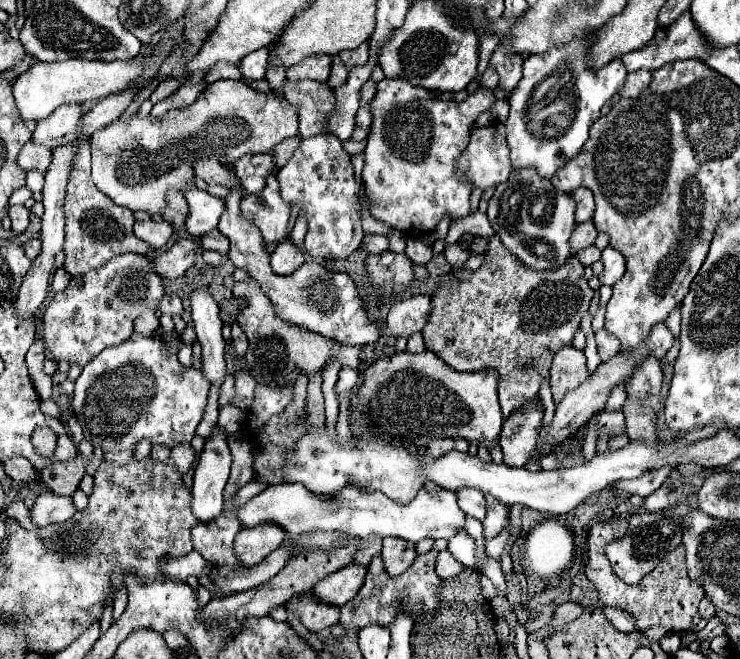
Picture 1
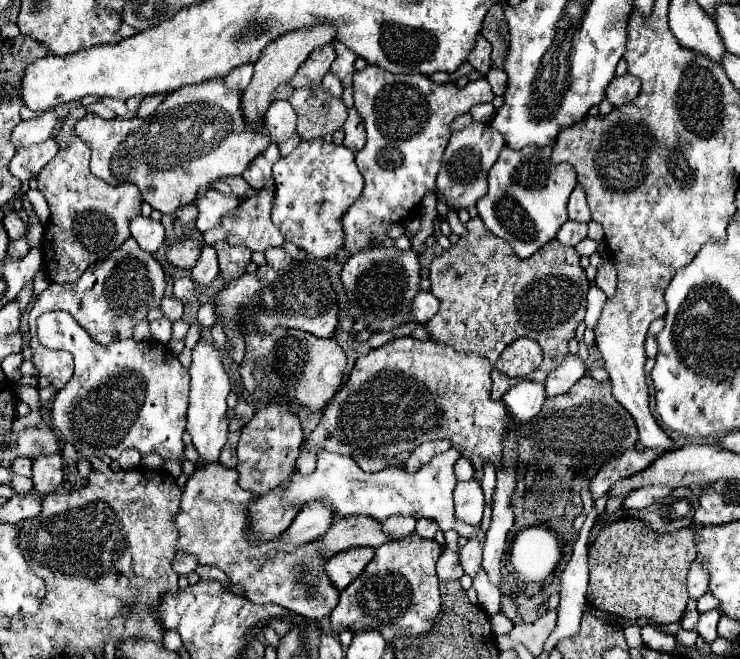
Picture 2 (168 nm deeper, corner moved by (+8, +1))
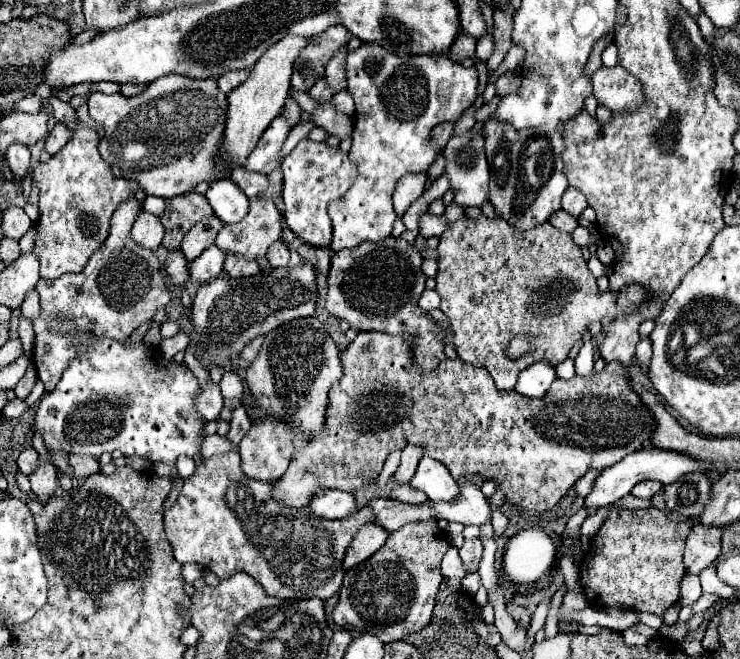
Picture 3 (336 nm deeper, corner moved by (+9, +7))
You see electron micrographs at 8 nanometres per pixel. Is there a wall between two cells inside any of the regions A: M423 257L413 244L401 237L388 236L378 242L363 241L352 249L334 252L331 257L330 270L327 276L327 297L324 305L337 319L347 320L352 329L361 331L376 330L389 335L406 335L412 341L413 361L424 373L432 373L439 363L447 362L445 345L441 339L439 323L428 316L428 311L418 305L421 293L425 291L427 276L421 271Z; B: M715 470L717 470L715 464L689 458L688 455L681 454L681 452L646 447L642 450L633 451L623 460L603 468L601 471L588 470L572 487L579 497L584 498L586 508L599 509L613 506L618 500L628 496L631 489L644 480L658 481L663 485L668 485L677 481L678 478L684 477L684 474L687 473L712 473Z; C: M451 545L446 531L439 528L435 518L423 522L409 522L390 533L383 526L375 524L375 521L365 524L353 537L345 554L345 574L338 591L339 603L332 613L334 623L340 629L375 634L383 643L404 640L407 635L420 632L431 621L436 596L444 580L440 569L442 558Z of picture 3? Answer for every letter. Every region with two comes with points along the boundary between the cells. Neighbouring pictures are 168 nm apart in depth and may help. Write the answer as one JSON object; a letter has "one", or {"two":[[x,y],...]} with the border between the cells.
{"A":"one","B":{"two":[[599,471],[592,483],[590,492],[584,498]]},"C":{"two":[[389,533],[379,549],[345,571]]}}

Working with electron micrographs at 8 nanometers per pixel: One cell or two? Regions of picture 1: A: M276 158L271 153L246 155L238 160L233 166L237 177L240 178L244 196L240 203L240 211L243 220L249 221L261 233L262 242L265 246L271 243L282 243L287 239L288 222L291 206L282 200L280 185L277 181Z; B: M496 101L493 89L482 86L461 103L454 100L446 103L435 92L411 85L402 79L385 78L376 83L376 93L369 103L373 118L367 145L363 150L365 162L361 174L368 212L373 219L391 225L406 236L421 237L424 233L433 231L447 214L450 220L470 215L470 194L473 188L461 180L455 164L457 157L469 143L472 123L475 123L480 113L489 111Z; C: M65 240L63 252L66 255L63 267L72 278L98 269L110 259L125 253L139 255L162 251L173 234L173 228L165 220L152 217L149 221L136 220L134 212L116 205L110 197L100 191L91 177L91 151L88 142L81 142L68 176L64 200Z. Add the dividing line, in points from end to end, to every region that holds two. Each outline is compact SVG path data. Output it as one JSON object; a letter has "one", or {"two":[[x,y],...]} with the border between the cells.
{"A":{"two":[[275,173],[272,172],[266,178],[265,184],[260,190],[244,195]]},"B":"one","C":{"two":[[135,221],[132,225],[133,232],[149,246],[151,252]]}}

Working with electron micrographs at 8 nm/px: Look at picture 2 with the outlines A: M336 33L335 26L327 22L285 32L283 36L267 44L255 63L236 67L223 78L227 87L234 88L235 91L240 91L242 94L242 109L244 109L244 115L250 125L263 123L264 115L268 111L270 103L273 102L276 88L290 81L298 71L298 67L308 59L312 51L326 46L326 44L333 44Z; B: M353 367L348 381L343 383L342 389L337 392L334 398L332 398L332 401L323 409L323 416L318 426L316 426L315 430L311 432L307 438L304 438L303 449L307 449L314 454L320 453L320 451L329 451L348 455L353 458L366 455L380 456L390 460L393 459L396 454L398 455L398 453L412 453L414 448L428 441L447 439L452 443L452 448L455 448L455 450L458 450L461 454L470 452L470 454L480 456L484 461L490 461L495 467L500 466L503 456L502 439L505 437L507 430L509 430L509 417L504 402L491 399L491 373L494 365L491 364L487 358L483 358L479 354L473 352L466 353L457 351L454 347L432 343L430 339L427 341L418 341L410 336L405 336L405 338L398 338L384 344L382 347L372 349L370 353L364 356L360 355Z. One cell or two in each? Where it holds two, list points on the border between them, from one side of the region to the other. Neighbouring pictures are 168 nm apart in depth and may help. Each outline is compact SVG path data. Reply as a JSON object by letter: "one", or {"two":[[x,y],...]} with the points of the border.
{"A":{"two":[[254,63],[250,81],[241,93]]},"B":"one"}

